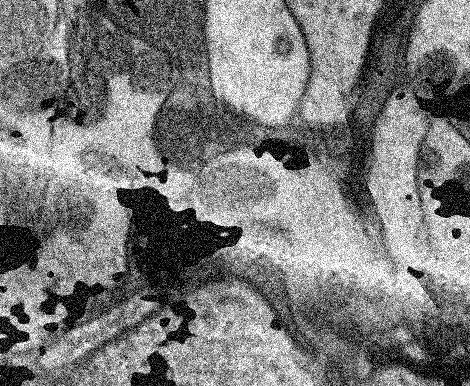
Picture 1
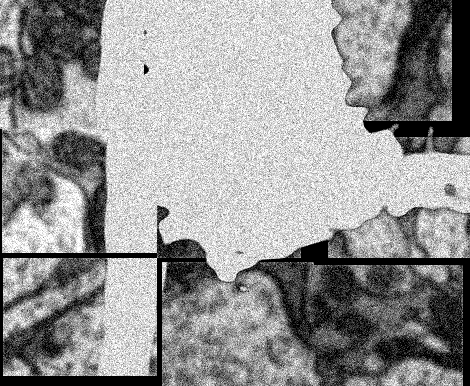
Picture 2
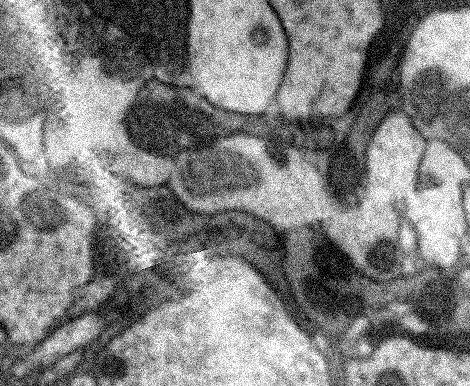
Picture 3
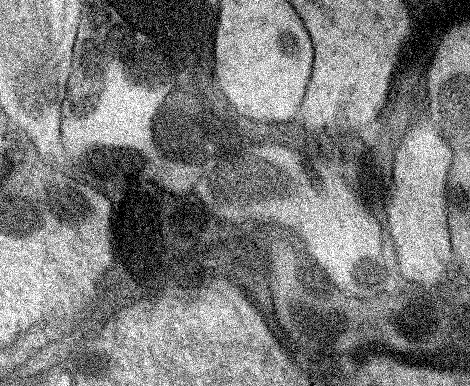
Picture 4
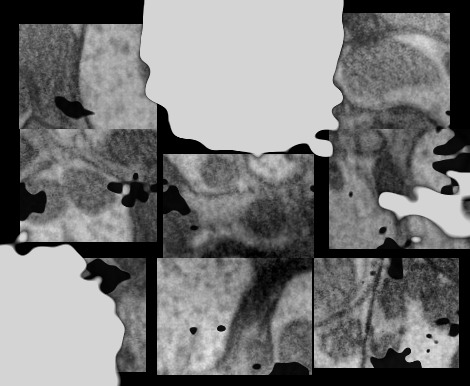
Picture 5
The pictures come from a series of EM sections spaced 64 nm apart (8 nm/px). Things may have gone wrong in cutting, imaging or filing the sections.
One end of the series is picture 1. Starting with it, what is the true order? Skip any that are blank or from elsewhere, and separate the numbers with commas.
1, 2, 3, 4, 5

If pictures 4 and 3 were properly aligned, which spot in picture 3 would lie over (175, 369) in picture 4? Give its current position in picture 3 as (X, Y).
(203, 373)

